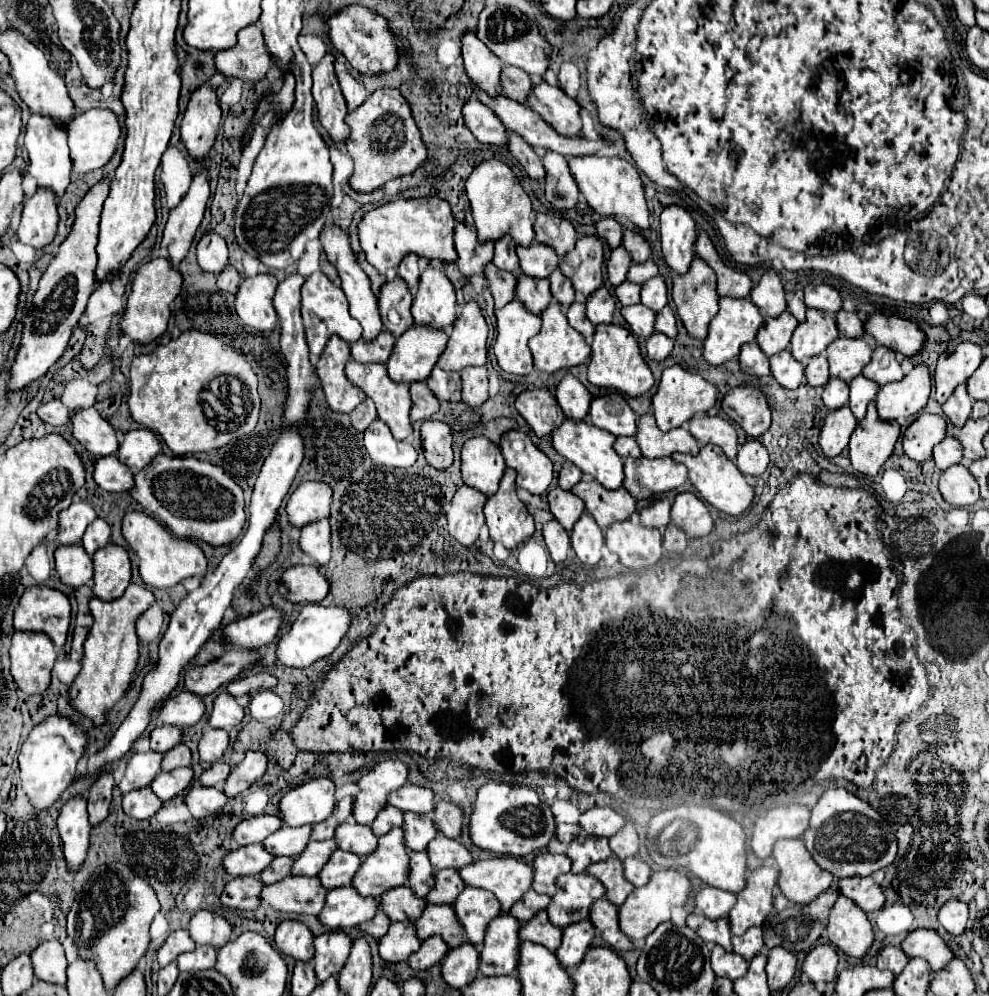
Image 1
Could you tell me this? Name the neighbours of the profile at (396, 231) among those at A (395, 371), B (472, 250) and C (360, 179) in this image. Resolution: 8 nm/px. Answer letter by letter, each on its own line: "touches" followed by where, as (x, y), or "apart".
A: apart
B: touches (454, 242)
C: apart

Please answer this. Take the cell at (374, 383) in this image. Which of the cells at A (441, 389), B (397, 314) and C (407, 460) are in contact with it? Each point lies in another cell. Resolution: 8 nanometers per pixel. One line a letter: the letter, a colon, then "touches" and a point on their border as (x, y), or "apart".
A: apart
B: apart
C: touches (391, 431)

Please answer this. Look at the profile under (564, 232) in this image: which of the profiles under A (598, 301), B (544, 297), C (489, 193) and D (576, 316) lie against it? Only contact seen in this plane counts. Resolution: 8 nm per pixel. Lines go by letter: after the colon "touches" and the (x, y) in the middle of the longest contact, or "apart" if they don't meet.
A: apart
B: apart
C: touches (533, 227)
D: apart

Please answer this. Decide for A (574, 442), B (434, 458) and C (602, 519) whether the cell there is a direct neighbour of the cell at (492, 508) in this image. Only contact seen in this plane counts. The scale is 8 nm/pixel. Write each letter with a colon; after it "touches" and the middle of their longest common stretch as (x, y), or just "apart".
A: apart
B: apart
C: apart

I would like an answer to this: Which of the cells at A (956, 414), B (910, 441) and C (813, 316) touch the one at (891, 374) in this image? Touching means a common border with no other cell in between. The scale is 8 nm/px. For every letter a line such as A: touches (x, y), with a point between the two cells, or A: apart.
A: apart
B: apart
C: apart

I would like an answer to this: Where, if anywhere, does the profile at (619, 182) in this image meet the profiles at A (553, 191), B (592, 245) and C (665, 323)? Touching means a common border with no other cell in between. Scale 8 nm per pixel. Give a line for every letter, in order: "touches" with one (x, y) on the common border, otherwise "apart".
A: touches (574, 178)
B: apart
C: apart

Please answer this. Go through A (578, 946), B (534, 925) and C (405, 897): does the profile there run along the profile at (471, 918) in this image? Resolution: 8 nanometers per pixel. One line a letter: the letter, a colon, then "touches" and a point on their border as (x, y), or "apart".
A: apart
B: apart
C: apart

